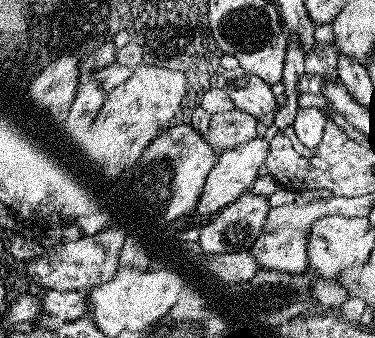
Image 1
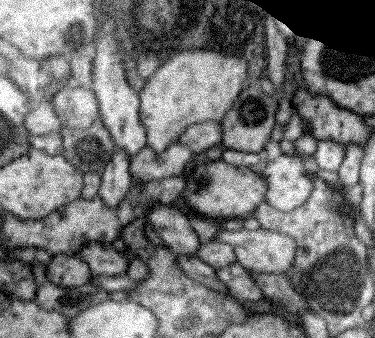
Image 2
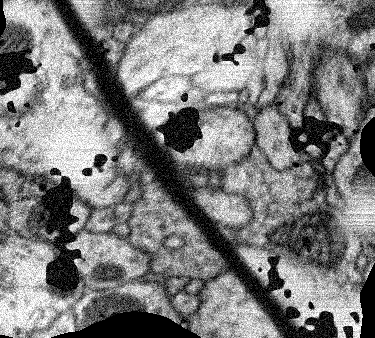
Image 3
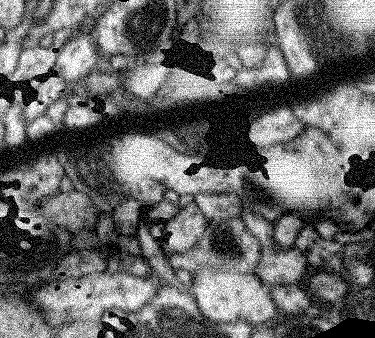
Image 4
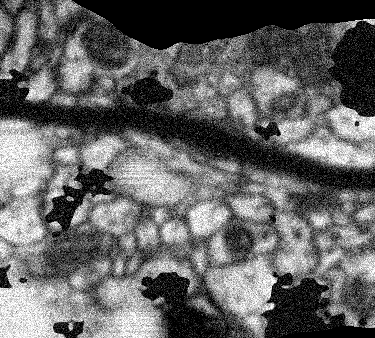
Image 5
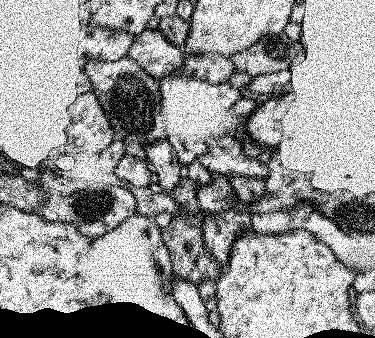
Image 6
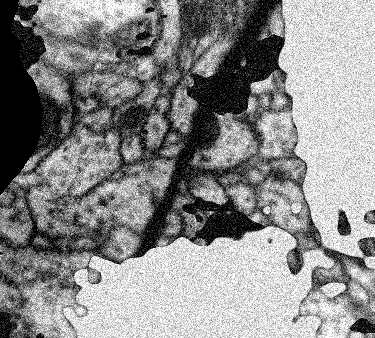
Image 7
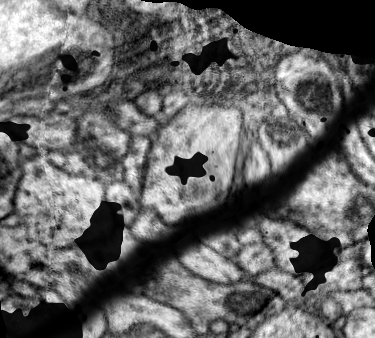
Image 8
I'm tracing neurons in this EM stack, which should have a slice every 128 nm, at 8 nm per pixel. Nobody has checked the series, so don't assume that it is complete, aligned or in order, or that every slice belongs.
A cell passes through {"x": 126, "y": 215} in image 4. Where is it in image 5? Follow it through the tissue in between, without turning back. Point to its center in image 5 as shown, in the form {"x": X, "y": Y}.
{"x": 147, "y": 238}

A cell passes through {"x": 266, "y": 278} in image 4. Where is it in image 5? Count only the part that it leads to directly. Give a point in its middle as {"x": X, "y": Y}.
{"x": 294, "y": 255}

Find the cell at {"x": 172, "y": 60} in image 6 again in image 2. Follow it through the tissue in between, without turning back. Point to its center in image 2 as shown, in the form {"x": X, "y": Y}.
{"x": 77, "y": 108}

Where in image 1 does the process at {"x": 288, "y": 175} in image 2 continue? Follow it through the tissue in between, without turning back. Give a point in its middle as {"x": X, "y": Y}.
{"x": 237, "y": 171}

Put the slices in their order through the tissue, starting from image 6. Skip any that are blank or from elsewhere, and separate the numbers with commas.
6, 3, 2, 7, 8, 1, 5, 4

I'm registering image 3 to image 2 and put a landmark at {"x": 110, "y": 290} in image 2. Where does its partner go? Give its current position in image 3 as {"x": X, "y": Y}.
{"x": 119, "y": 225}

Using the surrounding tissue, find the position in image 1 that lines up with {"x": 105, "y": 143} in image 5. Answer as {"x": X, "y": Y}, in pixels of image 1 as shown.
{"x": 258, "y": 187}

